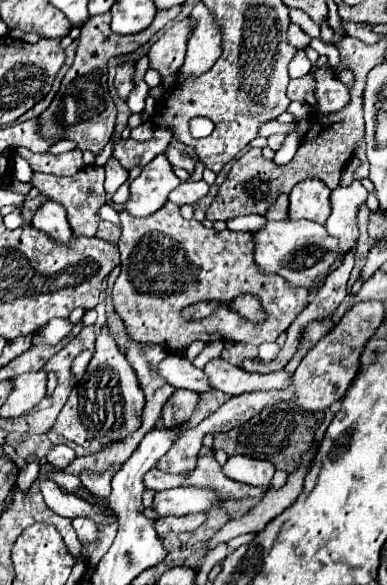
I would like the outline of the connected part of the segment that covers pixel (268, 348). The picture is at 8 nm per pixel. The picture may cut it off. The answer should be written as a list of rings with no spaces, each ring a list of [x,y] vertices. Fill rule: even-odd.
[[[262,343],[258,347],[258,357],[264,359],[264,361],[270,361],[270,359],[274,359],[278,355],[278,351],[282,351],[280,345],[276,345],[276,343]]]

